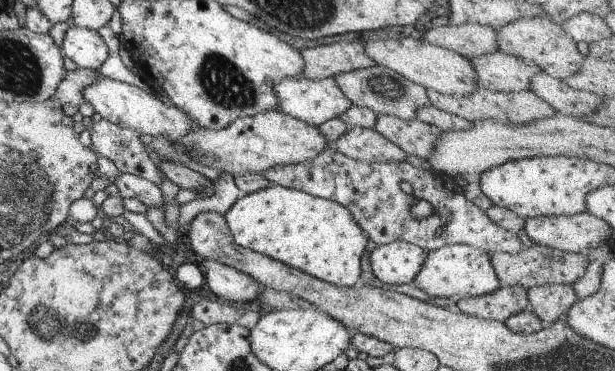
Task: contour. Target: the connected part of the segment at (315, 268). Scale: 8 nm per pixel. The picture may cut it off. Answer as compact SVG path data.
M271 184L239 198L224 218L235 244L241 248L269 256L337 287L353 287L361 277L361 256L367 250L368 238L341 204Z

